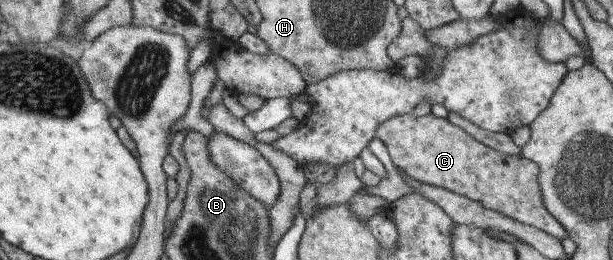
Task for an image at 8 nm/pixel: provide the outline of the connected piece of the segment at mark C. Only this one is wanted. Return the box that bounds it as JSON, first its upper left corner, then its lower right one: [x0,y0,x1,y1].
[376,113,567,240]

